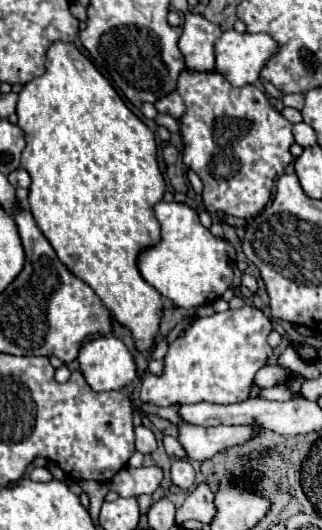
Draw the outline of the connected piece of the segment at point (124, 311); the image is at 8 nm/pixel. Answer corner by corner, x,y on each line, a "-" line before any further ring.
57,41
47,49
47,57
45,57
45,73
41,77
35,77
33,81
29,81
21,93
19,93
19,101
17,101
17,115
19,115
19,127
25,133
25,149
21,155
21,165
27,169
27,173
31,175
31,187
29,187
29,209
35,217
37,227
41,229
41,233
47,237
47,241
51,243
51,247
55,249
57,257
61,259
61,263
65,263
65,267
75,273
79,279
83,279
95,293
97,297
105,303
105,307
111,311
113,319
119,321
123,327
127,327
137,343
139,351
145,351
153,345
155,341
155,333
159,329
159,321
161,321
161,311
163,311
163,299
159,295
157,289
153,289
151,285
147,285
147,281
139,275
137,271
137,255
155,245
159,241
159,223
153,215
153,205
159,203
163,199
165,193
165,181
161,177
161,171
157,167
157,145
155,145
155,135
153,131
137,117
129,111
129,107
123,103
123,99
119,97
119,93
113,89
113,85
99,73
99,69
73,45
73,43
63,43

